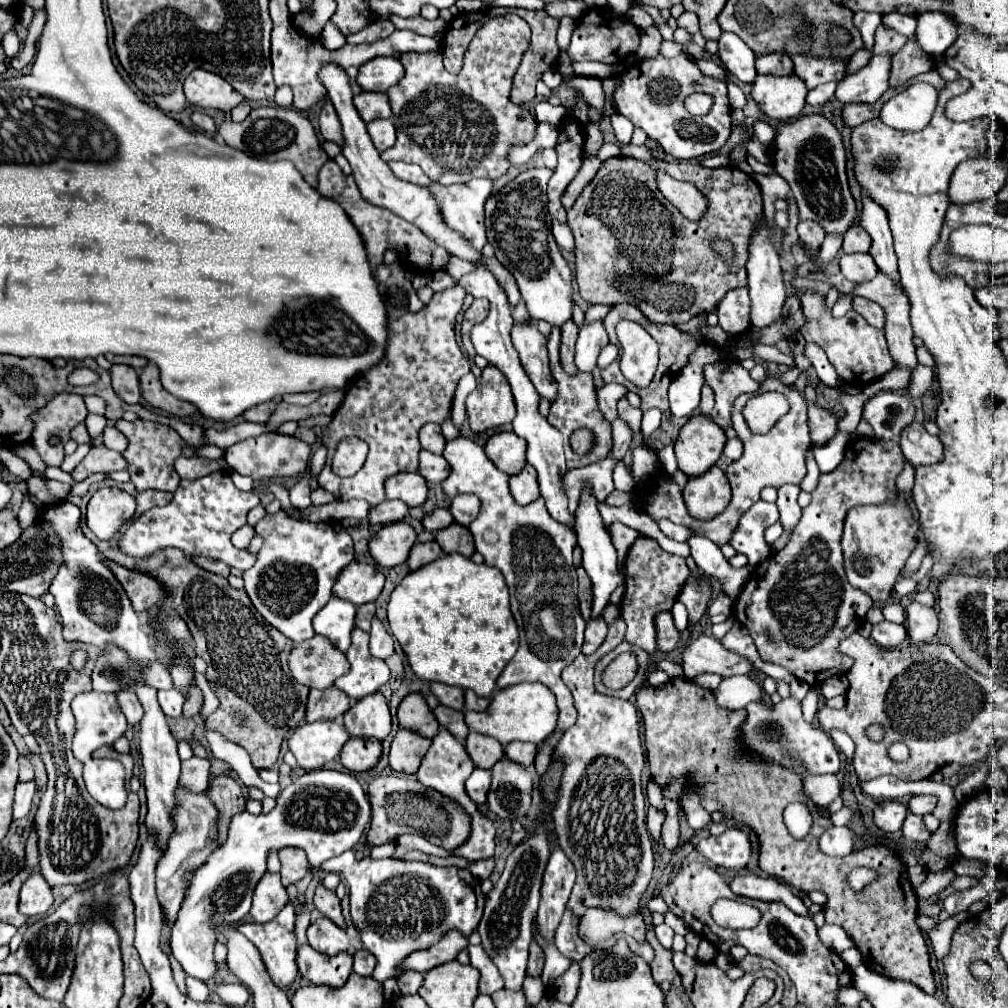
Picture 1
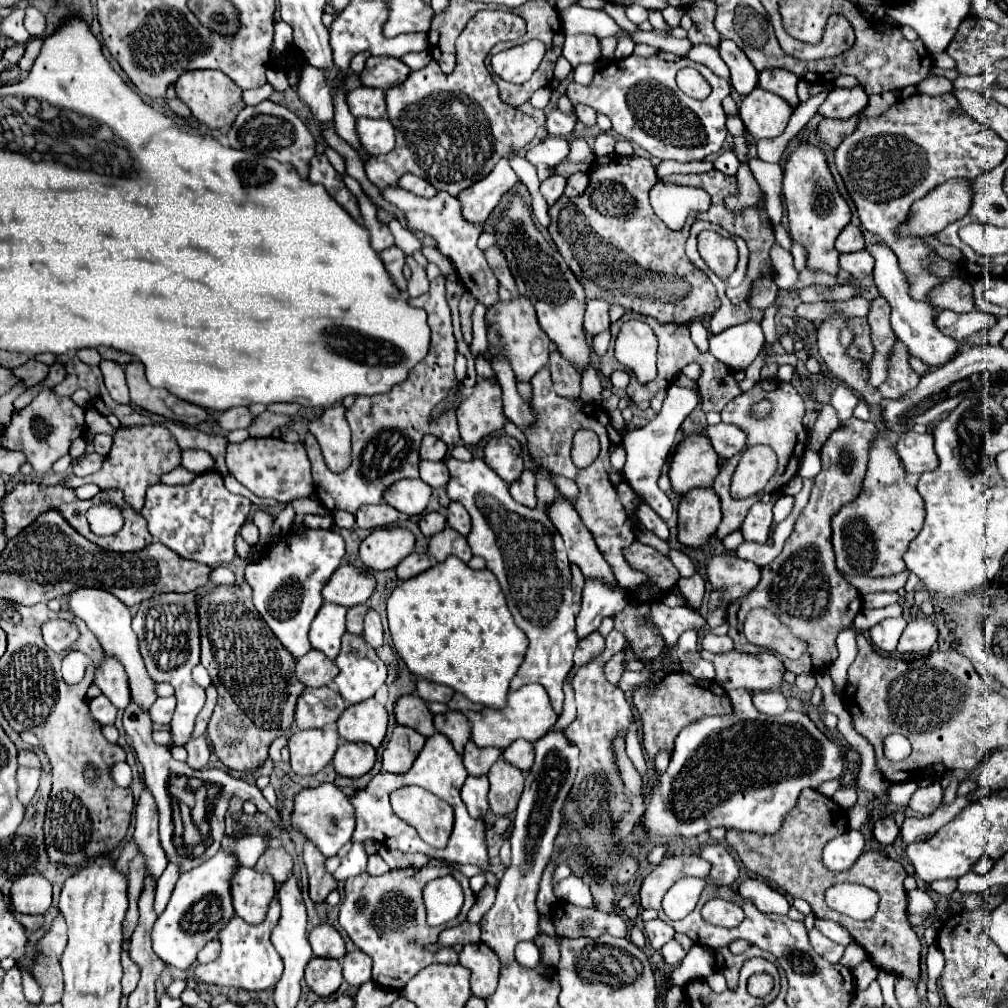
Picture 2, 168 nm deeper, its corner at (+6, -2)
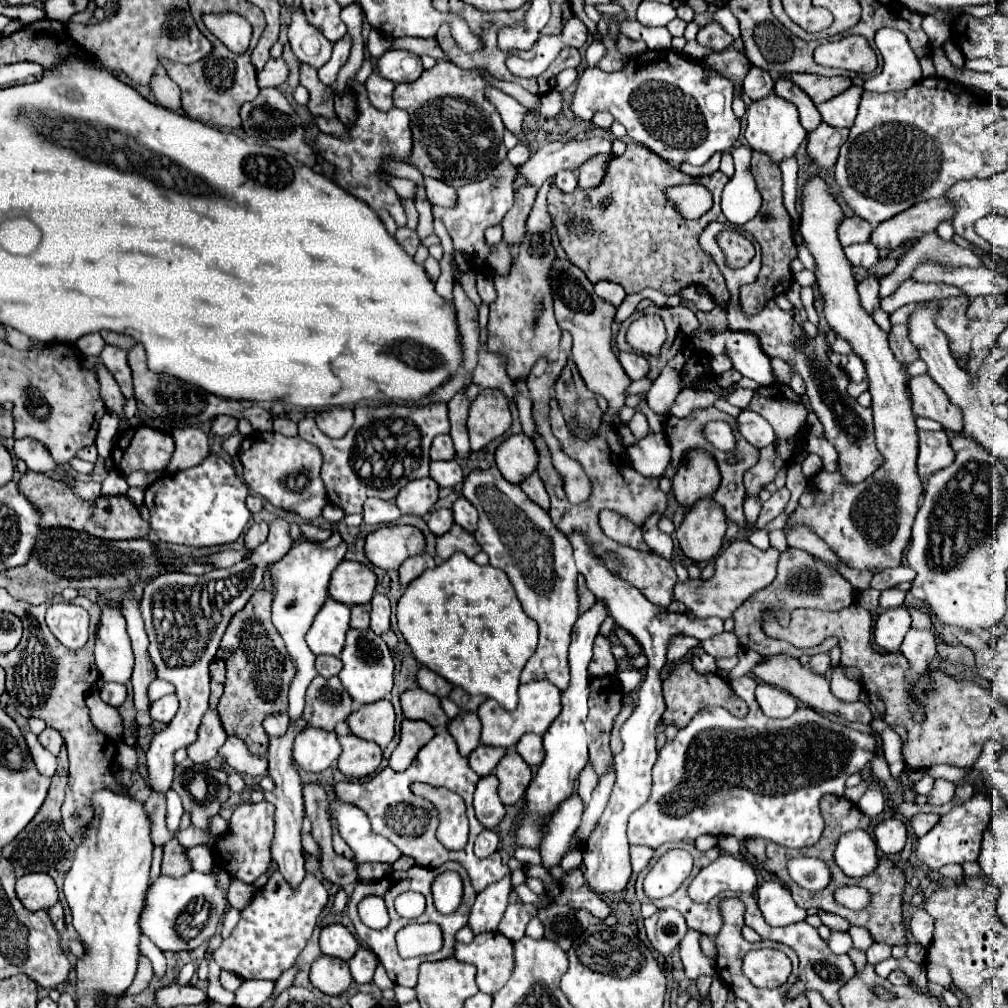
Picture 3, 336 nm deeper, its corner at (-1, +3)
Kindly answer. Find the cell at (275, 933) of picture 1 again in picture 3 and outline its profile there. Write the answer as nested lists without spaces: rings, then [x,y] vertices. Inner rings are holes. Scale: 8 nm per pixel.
[[[275,870],[269,876],[269,882],[257,890],[251,904],[241,910],[239,924],[231,936],[225,938],[223,944],[213,952],[213,960],[221,970],[229,970],[243,980],[277,980],[287,968],[295,964],[297,956],[311,938],[315,920],[327,906],[327,900],[327,888],[313,874],[305,874],[303,882],[293,888],[281,876],[281,872]]]

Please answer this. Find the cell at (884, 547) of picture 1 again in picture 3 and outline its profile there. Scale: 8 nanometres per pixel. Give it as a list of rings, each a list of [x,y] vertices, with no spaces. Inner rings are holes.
[[[811,178],[805,184],[803,192],[803,214],[801,214],[801,236],[807,242],[809,252],[815,256],[817,262],[817,284],[825,300],[825,318],[831,326],[831,330],[849,340],[853,346],[853,352],[857,356],[863,356],[863,362],[867,364],[867,378],[869,378],[869,392],[873,396],[873,418],[875,418],[875,438],[877,438],[877,448],[885,456],[885,464],[865,478],[859,484],[849,484],[843,480],[843,474],[839,468],[835,472],[825,472],[821,470],[811,478],[811,484],[815,486],[815,502],[811,508],[801,508],[789,516],[787,526],[807,526],[811,528],[835,554],[837,558],[847,564],[849,568],[859,568],[859,570],[871,570],[871,572],[881,572],[885,568],[895,568],[901,564],[903,550],[909,544],[911,538],[911,528],[915,522],[915,514],[919,510],[919,498],[923,494],[923,484],[917,476],[917,426],[915,426],[915,416],[911,410],[911,394],[909,394],[909,376],[903,370],[903,366],[895,360],[889,344],[887,344],[887,334],[873,322],[873,318],[861,308],[859,304],[859,292],[857,292],[857,282],[851,272],[851,264],[845,258],[843,246],[839,244],[837,238],[837,226],[843,220],[843,212],[837,204],[837,200],[829,194],[827,186],[819,178]]]

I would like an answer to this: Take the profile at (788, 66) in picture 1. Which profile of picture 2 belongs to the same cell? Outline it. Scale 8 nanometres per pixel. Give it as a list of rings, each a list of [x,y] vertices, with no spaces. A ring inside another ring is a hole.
[[[764,69],[762,73],[758,73],[758,77],[760,77],[758,85],[762,89],[788,99],[788,103],[792,103],[792,107],[798,105],[798,95],[796,95],[798,79],[794,77],[794,73],[784,71],[784,69]]]

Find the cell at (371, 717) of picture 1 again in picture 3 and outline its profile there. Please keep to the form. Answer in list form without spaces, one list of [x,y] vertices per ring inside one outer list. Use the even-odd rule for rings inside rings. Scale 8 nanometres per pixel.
[[[389,700],[359,706],[347,718],[351,732],[363,740],[375,742],[385,748],[395,736],[395,712]]]

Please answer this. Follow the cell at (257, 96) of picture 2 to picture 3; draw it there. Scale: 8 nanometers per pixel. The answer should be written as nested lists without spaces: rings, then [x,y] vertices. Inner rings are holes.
[[[271,58],[267,64],[265,64],[265,68],[263,68],[263,72],[259,72],[259,76],[257,76],[257,82],[259,82],[259,88],[265,88],[265,86],[281,86],[285,80],[287,80],[287,76],[289,76],[289,66],[287,66],[287,62],[283,60],[283,58]]]

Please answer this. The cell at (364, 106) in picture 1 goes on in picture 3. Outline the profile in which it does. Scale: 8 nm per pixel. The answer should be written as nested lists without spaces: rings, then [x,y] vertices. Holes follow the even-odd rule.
[[[371,74],[365,82],[367,86],[367,94],[369,94],[369,100],[375,108],[379,110],[391,110],[393,108],[393,90],[395,90],[395,84],[387,78],[383,78],[381,74]]]

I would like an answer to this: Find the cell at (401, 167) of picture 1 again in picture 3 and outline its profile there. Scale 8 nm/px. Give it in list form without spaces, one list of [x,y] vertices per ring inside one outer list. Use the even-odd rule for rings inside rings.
[[[425,178],[425,190],[427,190],[427,200],[435,206],[443,208],[453,208],[457,204],[457,192],[453,186],[447,186],[441,180],[435,178]]]

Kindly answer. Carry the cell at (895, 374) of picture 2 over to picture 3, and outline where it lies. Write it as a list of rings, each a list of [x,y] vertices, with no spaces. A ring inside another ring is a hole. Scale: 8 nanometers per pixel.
[[[915,376],[909,380],[909,392],[913,400],[913,412],[917,416],[931,418],[943,426],[943,430],[951,434],[961,434],[963,430],[963,416],[959,416],[959,408],[955,408],[943,390],[927,376]]]

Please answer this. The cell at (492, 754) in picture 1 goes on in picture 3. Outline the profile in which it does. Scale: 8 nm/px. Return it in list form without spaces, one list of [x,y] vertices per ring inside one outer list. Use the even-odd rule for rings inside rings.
[[[479,744],[471,756],[469,756],[469,766],[479,774],[479,776],[489,776],[499,760],[505,756],[505,748],[495,748],[495,746],[485,746]]]

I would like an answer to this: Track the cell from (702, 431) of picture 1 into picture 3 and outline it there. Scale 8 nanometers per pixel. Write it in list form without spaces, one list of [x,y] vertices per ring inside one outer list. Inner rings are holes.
[[[689,452],[685,466],[687,470],[679,470],[673,478],[673,494],[677,502],[689,510],[697,500],[711,498],[717,492],[721,474],[707,452]]]

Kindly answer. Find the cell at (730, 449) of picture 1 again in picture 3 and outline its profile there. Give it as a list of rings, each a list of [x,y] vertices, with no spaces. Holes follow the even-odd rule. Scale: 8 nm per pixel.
[[[743,410],[737,418],[737,424],[739,424],[739,432],[745,436],[745,440],[757,448],[765,448],[765,446],[773,444],[773,440],[775,440],[775,432],[773,432],[771,424],[753,410]]]

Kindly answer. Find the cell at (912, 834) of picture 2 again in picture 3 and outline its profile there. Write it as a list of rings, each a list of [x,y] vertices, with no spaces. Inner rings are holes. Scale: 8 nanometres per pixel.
[[[915,814],[911,818],[911,826],[913,826],[913,830],[915,830],[917,836],[927,834],[937,822],[939,822],[939,816],[937,814]]]

